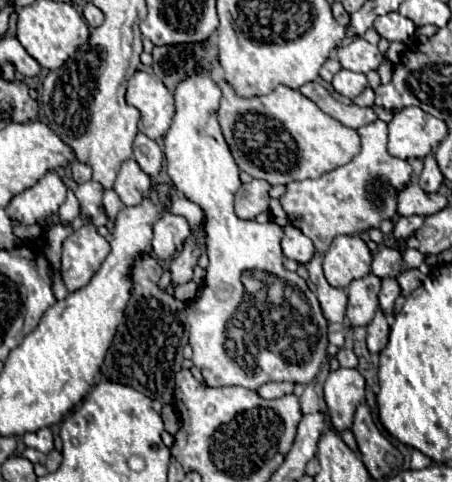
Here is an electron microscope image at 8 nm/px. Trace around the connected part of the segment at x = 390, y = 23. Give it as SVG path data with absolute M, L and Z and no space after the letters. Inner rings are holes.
M390 12L390 14L386 14L386 16L376 18L374 28L376 28L376 32L378 32L382 38L386 38L388 42L408 42L410 36L416 31L414 22L408 20L408 18L404 18L404 16L398 14L398 12Z

